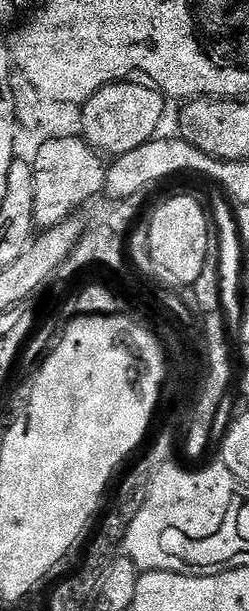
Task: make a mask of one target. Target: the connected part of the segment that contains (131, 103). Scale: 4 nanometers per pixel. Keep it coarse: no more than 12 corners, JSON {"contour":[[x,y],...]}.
{"contour":[[111,83],[82,109],[82,138],[131,156],[157,138],[165,96]]}

